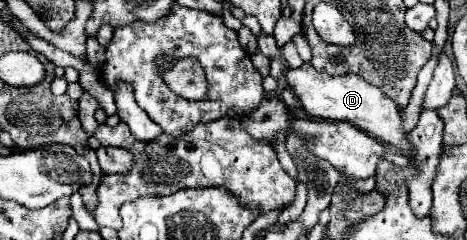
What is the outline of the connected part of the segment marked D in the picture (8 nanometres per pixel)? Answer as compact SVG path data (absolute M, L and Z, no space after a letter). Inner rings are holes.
M304 63L298 69L287 68L284 77L310 117L326 121L348 121L354 123L354 127L358 127L360 131L386 145L392 145L398 151L412 151L412 143L408 143L408 131L402 127L400 107L388 95L384 95L380 87L370 85L360 75L346 73L340 77L332 77L326 73L318 73L310 63Z

